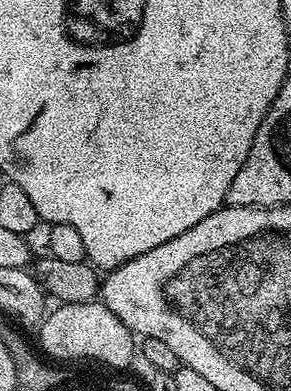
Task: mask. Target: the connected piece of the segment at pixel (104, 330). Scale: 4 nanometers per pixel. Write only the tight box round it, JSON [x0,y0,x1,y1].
[38,299,134,370]

